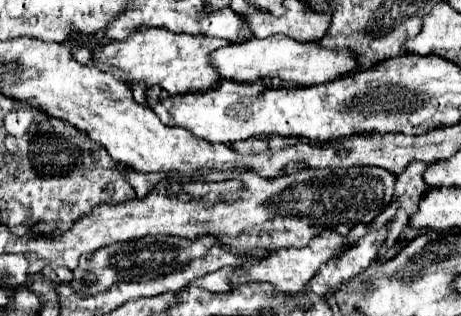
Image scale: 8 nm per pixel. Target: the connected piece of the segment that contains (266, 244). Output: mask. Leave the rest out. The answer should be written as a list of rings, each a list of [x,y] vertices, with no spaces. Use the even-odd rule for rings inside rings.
[[[359,166],[359,168],[339,168],[339,170],[297,170],[291,174],[283,174],[277,178],[261,178],[257,172],[243,172],[231,180],[223,182],[187,182],[177,186],[171,186],[169,182],[161,180],[155,184],[155,188],[145,196],[145,198],[133,198],[121,206],[109,206],[101,204],[93,212],[83,214],[71,230],[67,230],[61,238],[51,240],[47,236],[39,234],[27,234],[19,238],[21,244],[21,254],[29,258],[29,274],[41,272],[45,266],[67,266],[73,270],[79,262],[81,254],[95,252],[99,248],[111,246],[115,242],[131,242],[139,240],[145,236],[179,236],[187,240],[197,240],[201,236],[213,236],[221,244],[235,248],[237,252],[245,254],[251,248],[263,248],[263,250],[275,250],[281,246],[307,246],[307,242],[321,234],[323,230],[337,232],[345,236],[355,224],[369,224],[385,206],[389,206],[393,198],[393,186],[395,186],[395,176],[387,172],[385,168],[375,168],[375,166]],[[167,190],[177,190],[177,192],[187,192],[191,196],[189,202],[181,202],[175,198],[167,196]]]

